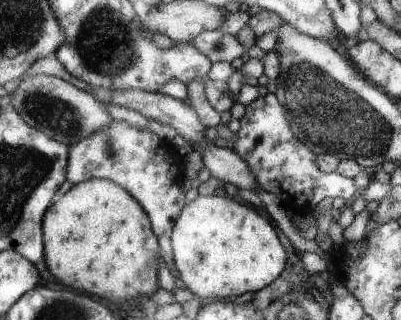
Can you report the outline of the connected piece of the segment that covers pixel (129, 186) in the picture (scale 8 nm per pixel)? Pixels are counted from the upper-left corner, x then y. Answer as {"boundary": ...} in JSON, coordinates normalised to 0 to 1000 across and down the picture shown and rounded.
{"boundary":[[[282,372],[264,400],[175,456],[165,563],[192,578],[224,559],[264,559],[307,581],[337,613],[372,669],[384,738],[397,744],[397,772],[426,825],[431,769],[424,741],[444,678],[469,638],[454,600],[464,563],[456,500],[426,444],[401,438],[372,403],[347,403]]]}

